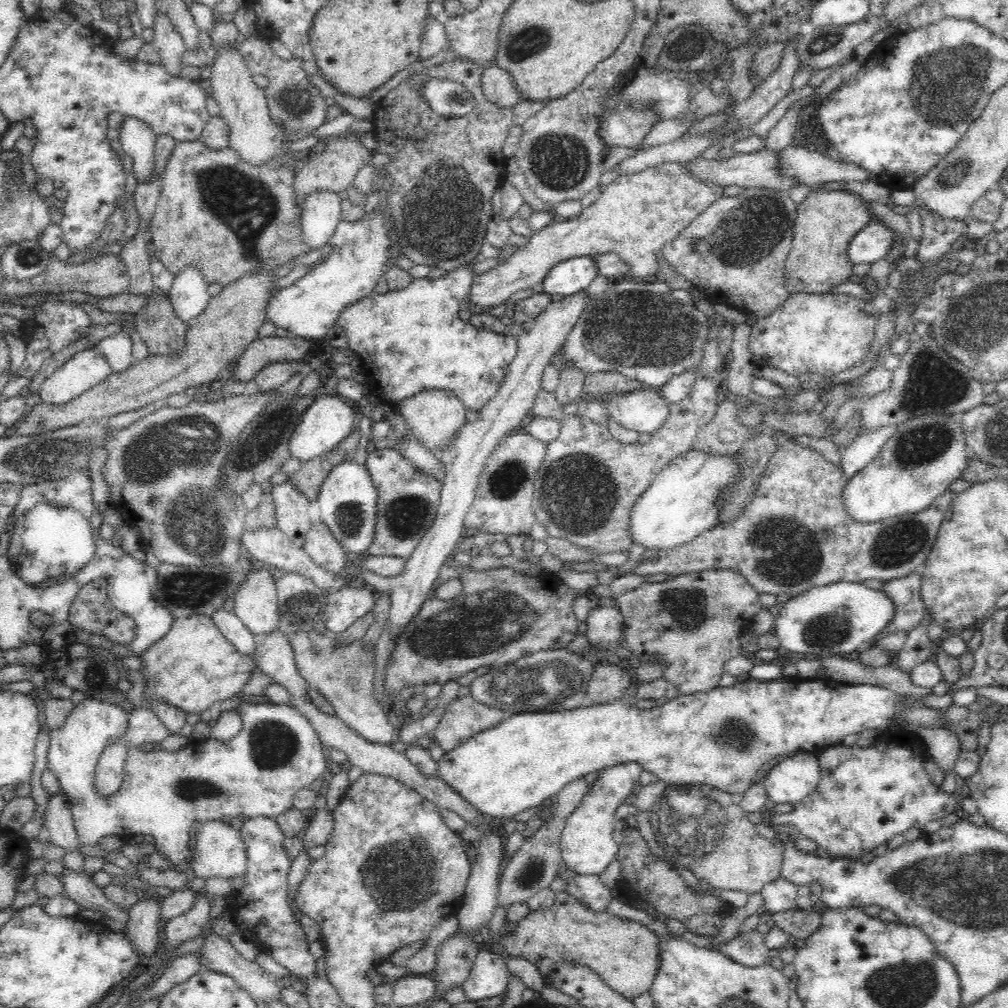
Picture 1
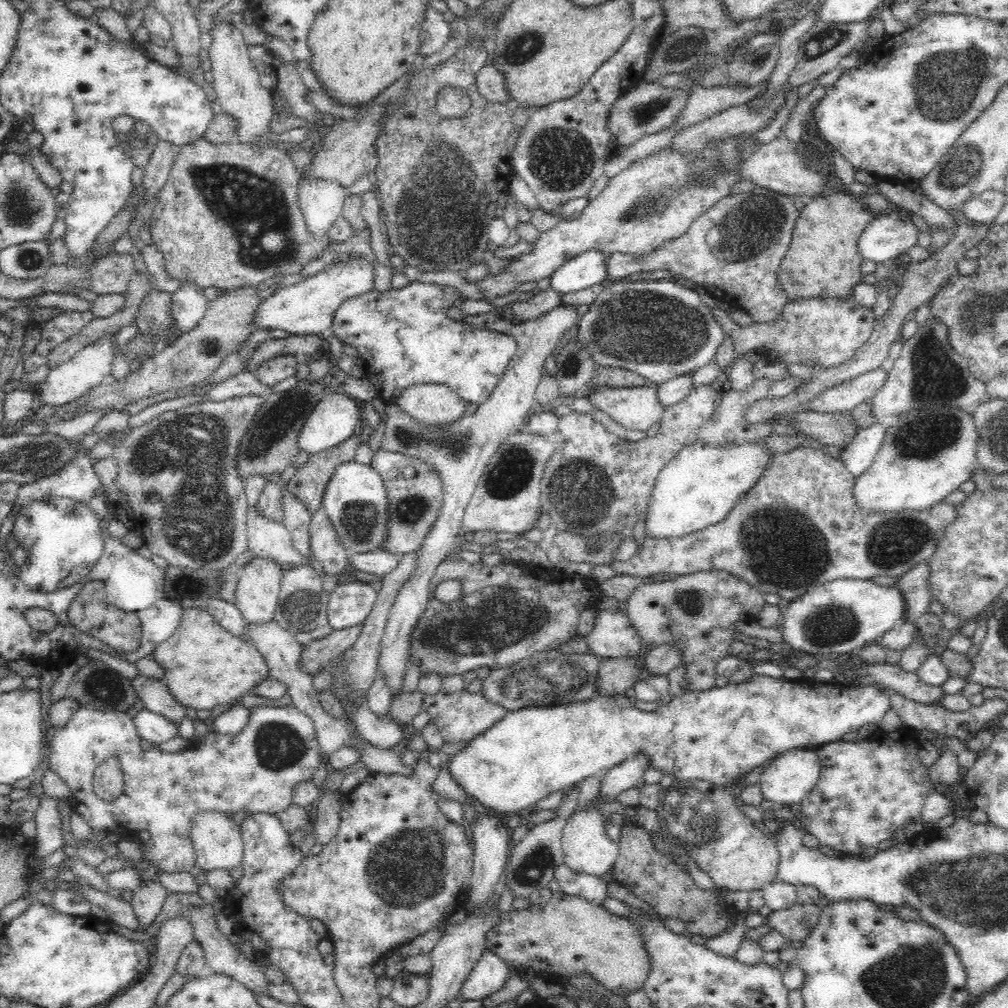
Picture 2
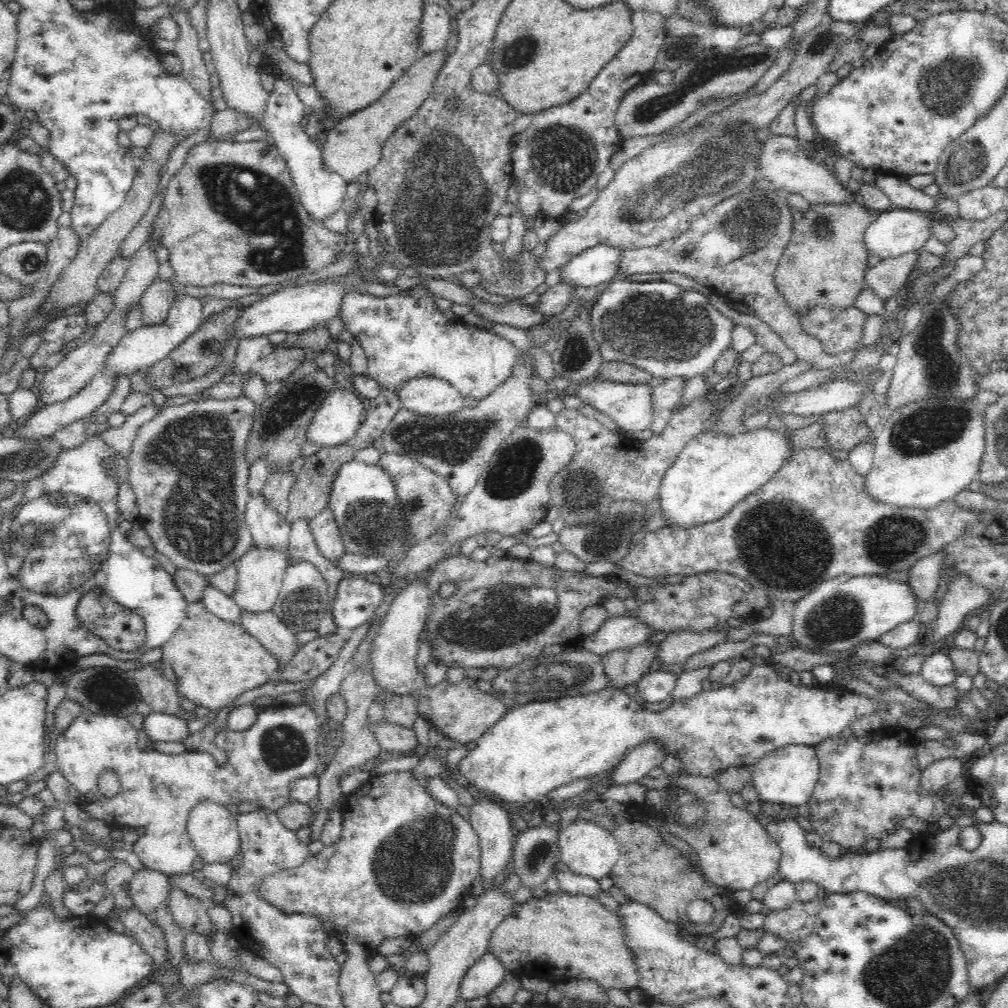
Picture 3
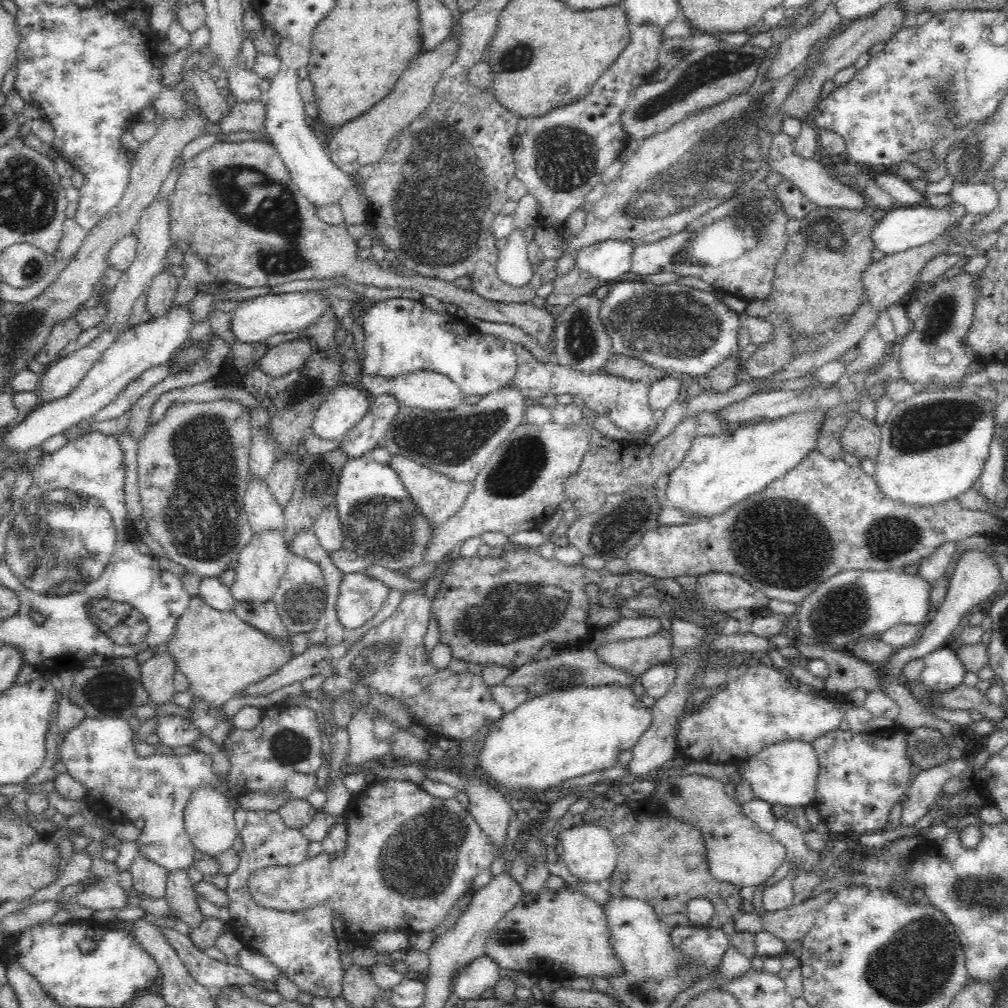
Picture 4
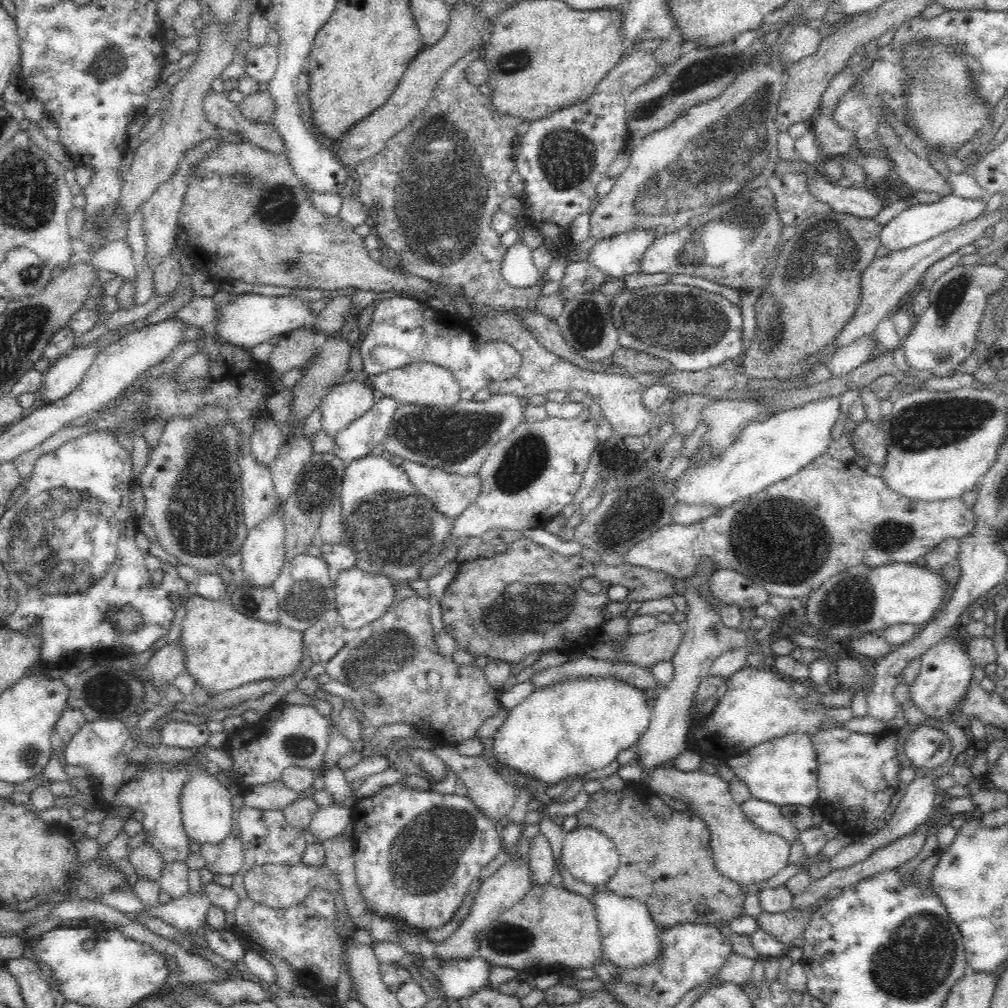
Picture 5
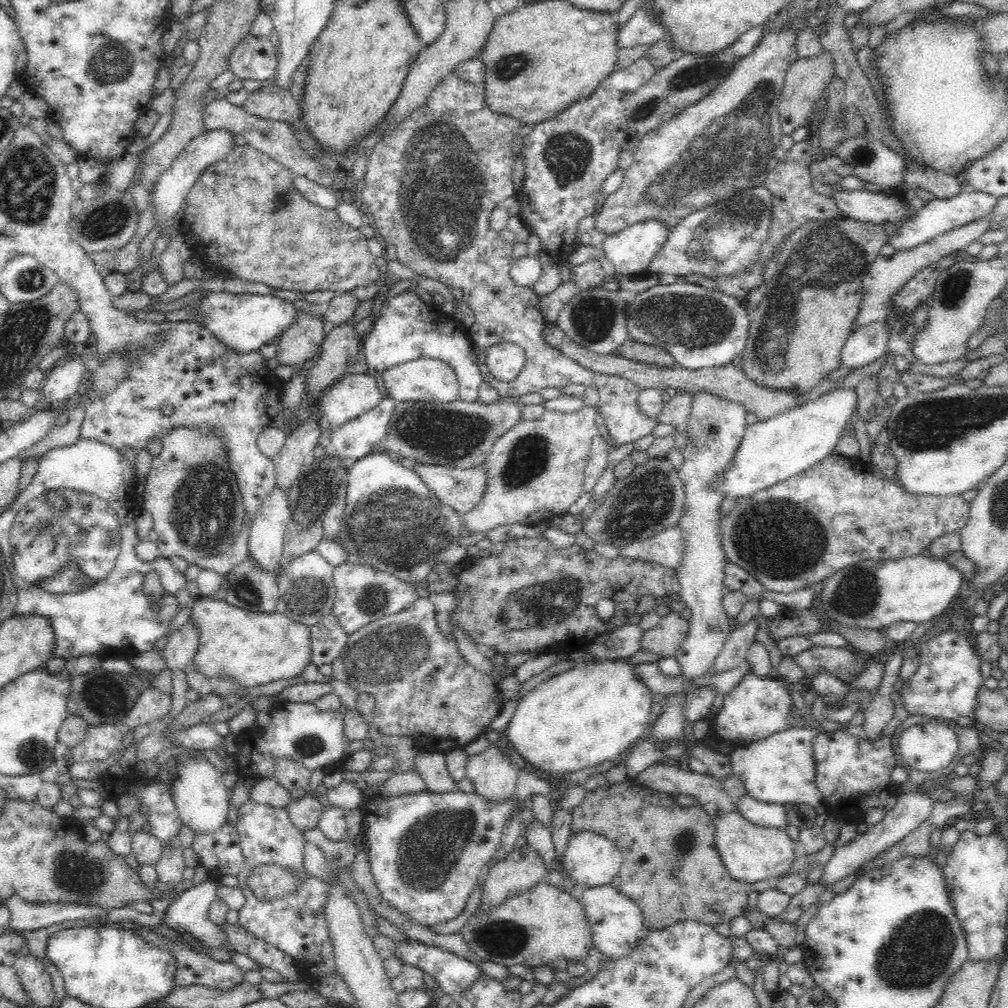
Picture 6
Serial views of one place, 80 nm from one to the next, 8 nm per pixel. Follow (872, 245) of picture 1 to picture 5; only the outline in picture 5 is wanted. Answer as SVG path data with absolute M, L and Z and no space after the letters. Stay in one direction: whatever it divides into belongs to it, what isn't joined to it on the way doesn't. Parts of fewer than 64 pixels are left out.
M952 194L943 196L936 203L910 205L881 226L880 232L878 232L880 245L883 245L884 248L890 251L901 251L902 249L922 244L922 242L926 242L926 240L930 240L932 237L974 220L978 215L982 214L984 207L982 201L962 199L962 197Z

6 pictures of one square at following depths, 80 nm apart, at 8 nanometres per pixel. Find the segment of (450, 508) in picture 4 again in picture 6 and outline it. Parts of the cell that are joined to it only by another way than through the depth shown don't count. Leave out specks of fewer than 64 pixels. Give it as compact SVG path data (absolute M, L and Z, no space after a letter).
M418 463L412 471L420 476L442 505L454 509L459 515L474 508L486 491L487 475L482 465L463 470Z

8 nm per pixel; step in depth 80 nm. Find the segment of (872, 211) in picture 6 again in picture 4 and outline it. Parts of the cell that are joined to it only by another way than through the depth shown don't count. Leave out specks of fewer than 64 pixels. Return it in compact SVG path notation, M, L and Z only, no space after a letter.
M782 132L774 134L770 148L768 148L767 163L770 170L782 176L782 180L790 181L790 184L802 191L806 198L817 207L846 208L865 212L871 210L868 199L858 189L842 183L837 175L814 158L800 156L795 151L795 138L788 136L788 134Z

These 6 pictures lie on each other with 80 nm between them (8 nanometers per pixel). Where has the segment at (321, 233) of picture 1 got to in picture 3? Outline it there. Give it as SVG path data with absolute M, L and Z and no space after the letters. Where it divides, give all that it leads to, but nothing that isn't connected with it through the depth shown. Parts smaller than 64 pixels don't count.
M280 77L276 78L273 89L268 95L261 128L270 132L274 145L286 159L302 208L308 211L308 215L316 223L323 224L325 218L343 208L347 186L346 181L338 173L330 173L324 169L320 145L317 140L309 138L304 132L305 128L300 125L300 119L303 116L306 116L306 106L302 104L297 92L292 89L292 85L288 81L284 81Z

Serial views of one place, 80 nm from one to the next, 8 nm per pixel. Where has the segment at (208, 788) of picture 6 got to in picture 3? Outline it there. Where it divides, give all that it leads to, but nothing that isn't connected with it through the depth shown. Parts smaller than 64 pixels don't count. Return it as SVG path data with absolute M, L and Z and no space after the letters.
M202 801L187 818L187 834L197 856L204 864L230 864L241 850L241 839L235 814L212 801Z

